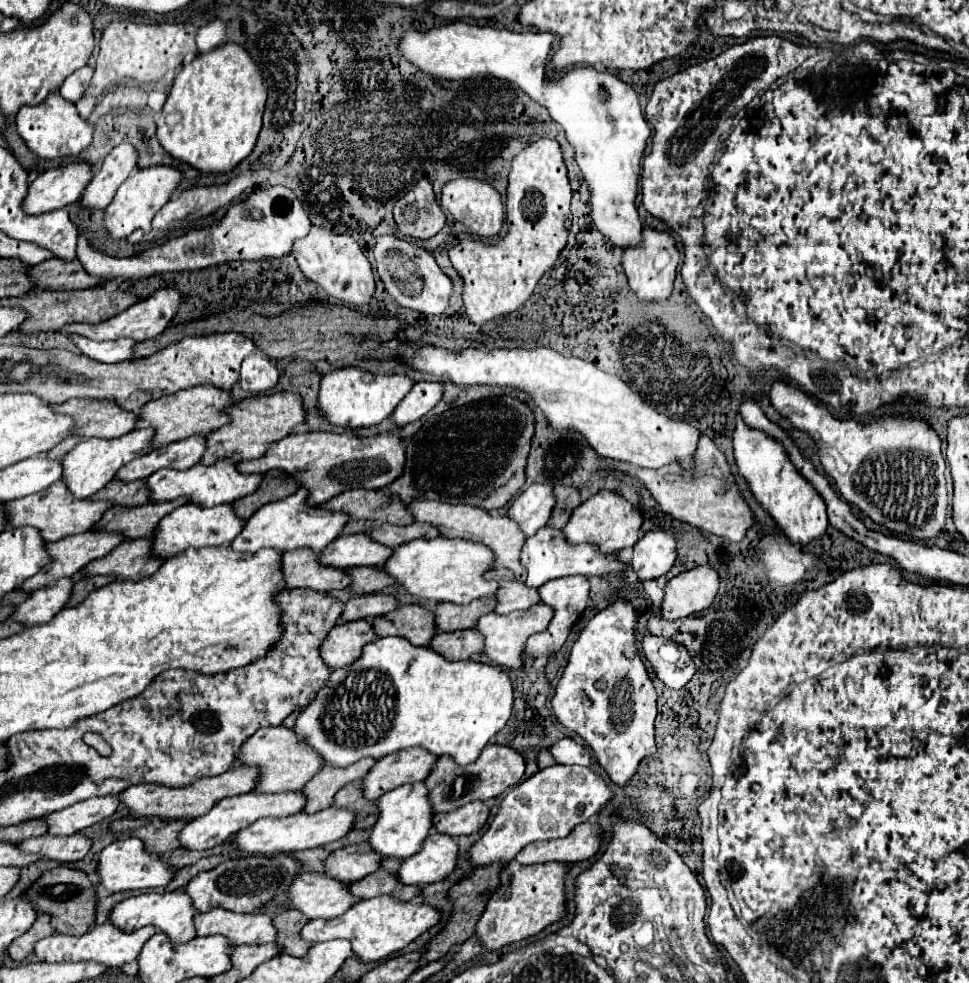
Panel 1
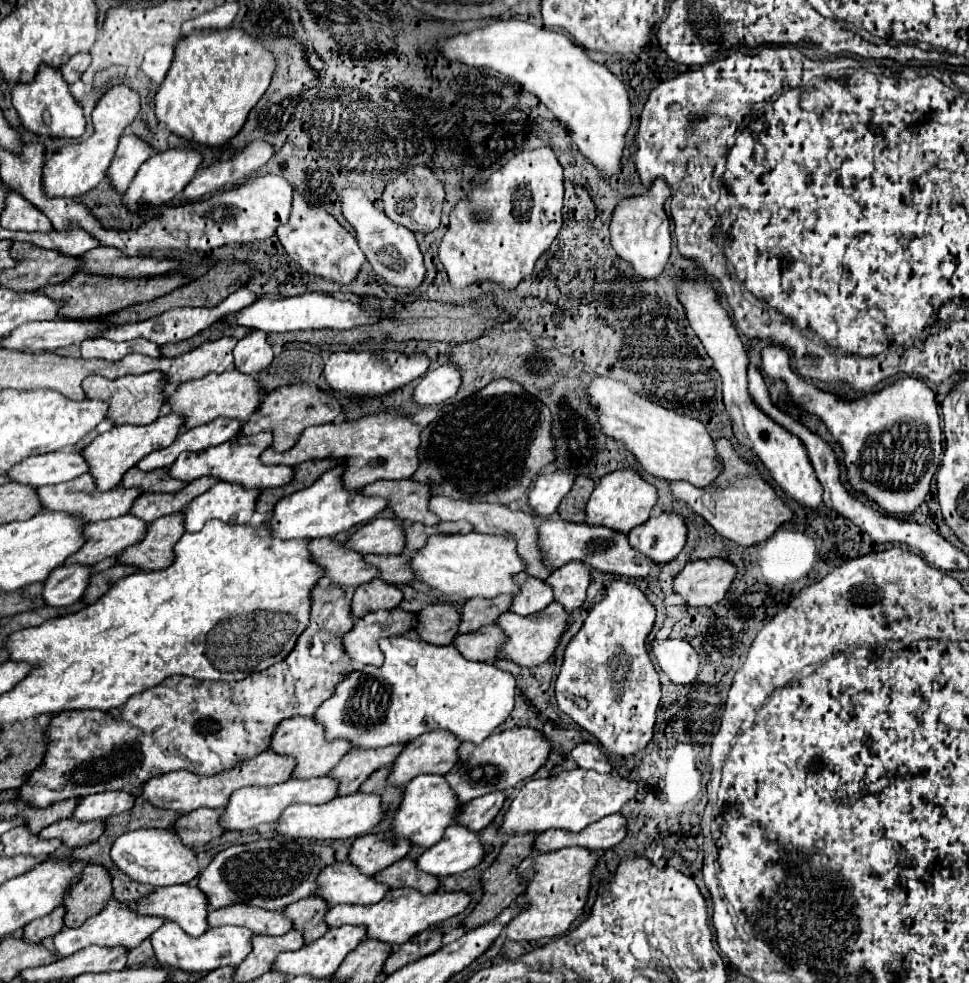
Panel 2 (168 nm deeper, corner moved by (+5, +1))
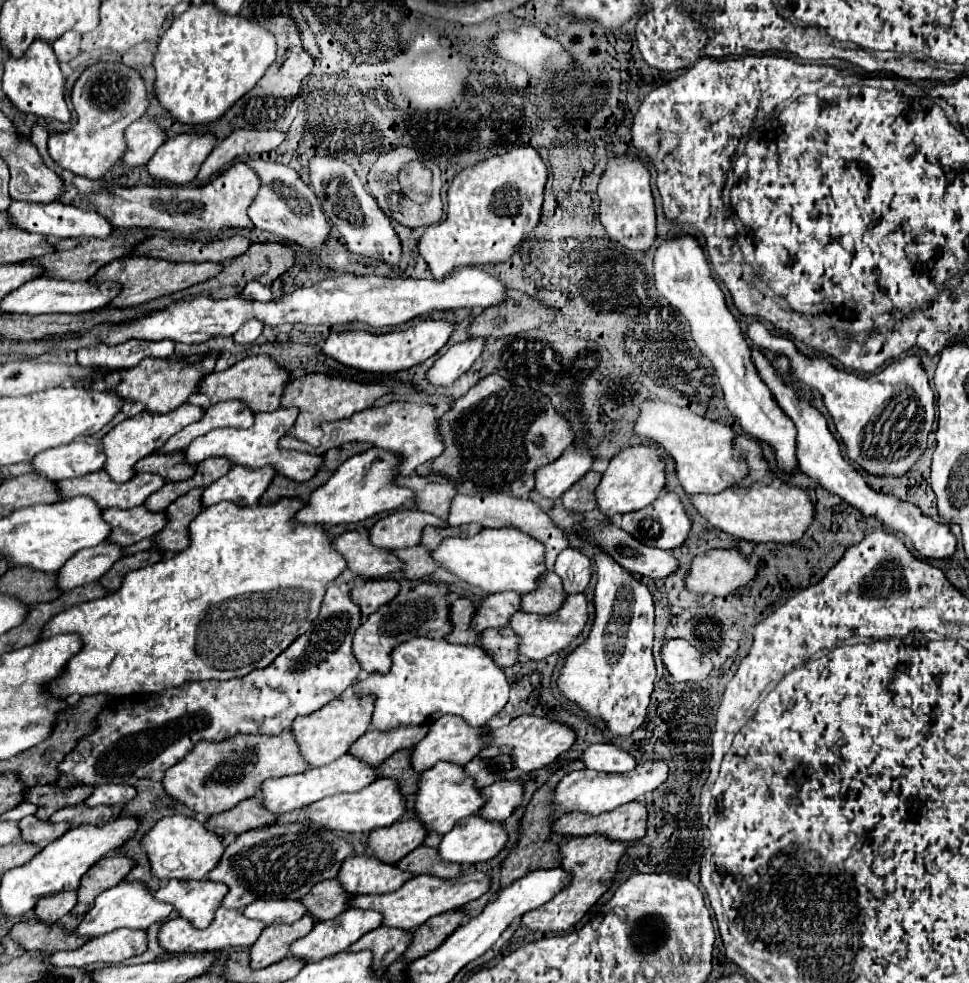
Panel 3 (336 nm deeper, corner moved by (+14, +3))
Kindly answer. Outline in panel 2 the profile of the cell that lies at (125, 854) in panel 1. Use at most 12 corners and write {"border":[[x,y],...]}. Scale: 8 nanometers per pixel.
{"border":[[173,828],[127,832],[111,858],[151,886],[189,884],[195,850]]}

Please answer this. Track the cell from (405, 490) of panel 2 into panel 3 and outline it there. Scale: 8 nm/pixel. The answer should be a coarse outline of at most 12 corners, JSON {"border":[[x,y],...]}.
{"border":[[444,476],[396,478],[414,492],[414,506],[448,518],[454,484]]}

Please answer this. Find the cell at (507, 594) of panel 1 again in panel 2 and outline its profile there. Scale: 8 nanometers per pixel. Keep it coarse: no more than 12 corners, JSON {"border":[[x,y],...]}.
{"border":[[529,578],[513,598],[513,612],[531,616],[553,602],[553,588]]}

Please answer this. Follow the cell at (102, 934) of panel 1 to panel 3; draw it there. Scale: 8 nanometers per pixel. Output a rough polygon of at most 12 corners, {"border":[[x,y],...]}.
{"border":[[140,882],[104,890],[76,936],[146,930],[172,906]]}

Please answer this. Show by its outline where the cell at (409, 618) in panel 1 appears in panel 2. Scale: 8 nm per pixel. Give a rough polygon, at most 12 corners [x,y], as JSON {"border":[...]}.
{"border":[[435,604],[417,614],[415,634],[453,644],[461,612]]}

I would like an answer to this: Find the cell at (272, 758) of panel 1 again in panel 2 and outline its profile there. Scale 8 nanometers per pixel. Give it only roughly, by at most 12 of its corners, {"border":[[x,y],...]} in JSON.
{"border":[[315,718],[279,724],[269,748],[295,756],[293,778],[329,774],[353,748]]}

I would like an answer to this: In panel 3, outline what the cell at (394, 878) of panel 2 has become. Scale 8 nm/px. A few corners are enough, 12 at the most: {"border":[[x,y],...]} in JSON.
{"border":[[434,848],[412,850],[396,866],[404,872],[444,880],[460,874],[458,864],[442,862]]}

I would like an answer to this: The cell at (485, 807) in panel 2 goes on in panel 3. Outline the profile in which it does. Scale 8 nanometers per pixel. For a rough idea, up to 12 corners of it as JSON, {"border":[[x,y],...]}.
{"border":[[500,780],[480,790],[480,818],[500,824],[522,802],[522,784]]}

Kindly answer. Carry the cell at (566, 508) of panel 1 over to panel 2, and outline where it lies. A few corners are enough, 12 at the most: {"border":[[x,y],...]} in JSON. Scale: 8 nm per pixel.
{"border":[[579,476],[559,506],[559,516],[585,522],[585,506],[595,482]]}

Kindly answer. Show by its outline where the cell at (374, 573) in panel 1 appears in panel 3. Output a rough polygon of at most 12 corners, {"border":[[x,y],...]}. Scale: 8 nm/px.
{"border":[[424,546],[394,554],[404,562],[408,580],[420,580],[438,568]]}

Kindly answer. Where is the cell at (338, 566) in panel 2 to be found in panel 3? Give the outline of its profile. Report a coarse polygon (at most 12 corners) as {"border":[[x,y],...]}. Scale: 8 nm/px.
{"border":[[364,532],[332,538],[348,570],[380,578],[402,568],[390,550]]}

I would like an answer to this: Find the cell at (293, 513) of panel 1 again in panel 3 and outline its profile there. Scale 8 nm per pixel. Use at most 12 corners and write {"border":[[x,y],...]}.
{"border":[[348,458],[308,496],[294,522],[338,526],[400,508],[398,458]]}

